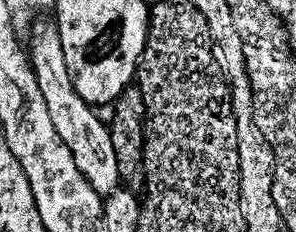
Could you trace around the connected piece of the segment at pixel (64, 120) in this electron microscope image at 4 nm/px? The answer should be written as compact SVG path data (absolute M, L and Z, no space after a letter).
M38 17L33 20L33 31L30 47L28 43L28 58L36 77L36 85L40 85L44 105L48 105L52 125L56 125L56 133L60 133L60 141L64 141L68 153L72 153L76 169L80 169L80 173L88 181L88 185L92 185L98 196L105 197L120 183L110 128L104 122L103 116L101 119L100 116L94 115L95 108L85 103L80 93L76 93L68 77L68 65L64 65L64 49L60 45L57 26L53 22L45 23Z

